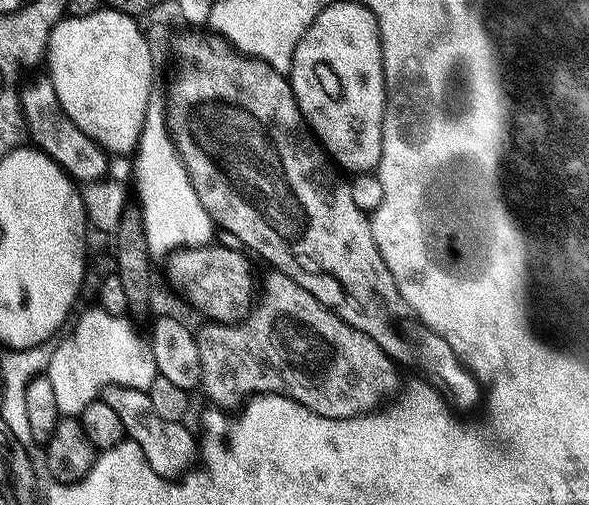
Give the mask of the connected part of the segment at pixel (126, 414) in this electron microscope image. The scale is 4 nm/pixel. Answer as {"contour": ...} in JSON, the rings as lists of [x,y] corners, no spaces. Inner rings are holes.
{"contour":[[[113,384],[111,388],[104,389],[102,399],[106,402],[106,406],[114,406],[118,418],[122,418],[124,423],[125,437],[139,446],[154,474],[165,478],[173,474],[184,474],[197,463],[198,440],[194,432],[192,436],[191,430],[186,426],[187,423],[158,418],[154,410],[154,402],[150,402],[147,392]]]}

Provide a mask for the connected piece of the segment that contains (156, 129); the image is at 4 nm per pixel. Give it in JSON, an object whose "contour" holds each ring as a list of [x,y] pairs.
{"contour":[[[153,94],[144,106],[144,125],[140,131],[140,143],[134,153],[136,159],[136,170],[132,176],[136,179],[136,196],[140,217],[144,223],[144,233],[148,249],[153,257],[167,257],[176,251],[177,248],[200,248],[203,244],[213,243],[214,225],[210,214],[198,202],[194,186],[190,182],[190,174],[186,174],[186,166],[178,154],[178,150],[172,144],[172,135],[168,133],[168,118],[164,114],[166,100],[163,95]]]}

